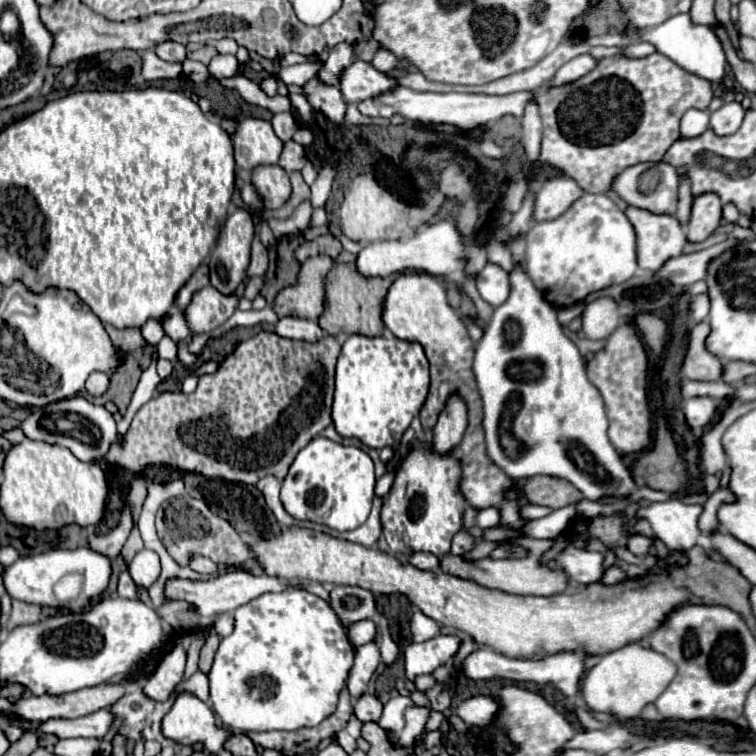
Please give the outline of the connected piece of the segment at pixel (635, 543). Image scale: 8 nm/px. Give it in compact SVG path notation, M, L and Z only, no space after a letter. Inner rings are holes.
M634 535L627 541L627 548L636 556L648 554L652 540L644 535Z

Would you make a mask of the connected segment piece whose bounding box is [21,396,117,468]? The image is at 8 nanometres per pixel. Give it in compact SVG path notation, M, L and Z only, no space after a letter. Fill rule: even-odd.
M73 396L61 402L53 402L45 408L39 408L37 412L33 412L29 418L23 420L21 428L25 436L31 440L43 440L49 444L65 446L83 462L97 458L103 464L103 468L107 468L103 456L117 438L117 426L113 414L107 412L105 406L97 406L83 396Z

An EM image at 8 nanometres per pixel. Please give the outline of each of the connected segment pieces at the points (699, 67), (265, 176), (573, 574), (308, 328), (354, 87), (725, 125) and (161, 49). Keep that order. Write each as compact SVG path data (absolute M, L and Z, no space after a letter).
M677 14L673 18L669 18L667 22L651 28L651 30L645 30L645 40L651 42L657 52L665 54L667 58L671 58L675 64L679 64L681 68L685 68L687 72L693 72L713 84L723 84L723 78L725 78L725 52L721 48L721 42L719 38L715 36L713 28L711 26L699 26L691 20L689 14Z
M257 166L257 170L251 172L251 184L255 186L265 210L281 208L291 196L289 176L281 166Z
M567 544L557 554L555 560L561 566L561 570L565 570L565 574L569 574L571 582L591 584L591 582L597 582L603 574L603 556L601 556L601 552L581 550L573 544Z
M279 318L275 324L275 334L283 338L315 342L321 338L321 328L317 322L311 322L305 318Z
M355 60L341 76L341 92L347 102L363 102L365 98L375 98L377 94L387 94L397 88L397 78L375 70L371 64Z
M727 102L711 114L711 128L715 130L717 136L733 134L741 126L745 112L747 110L739 102Z
M161 42L161 46L155 48L155 54L167 62L183 62L185 60L185 46L181 46L177 42Z

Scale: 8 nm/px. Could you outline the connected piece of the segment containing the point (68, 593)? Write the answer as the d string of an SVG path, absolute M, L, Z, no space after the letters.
M53 548L45 554L37 556L21 556L15 564L3 570L3 586L7 594L15 600L39 604L39 606L69 606L71 610L81 610L91 598L99 596L111 576L109 558L91 550L91 548L77 548L77 550L63 550Z

